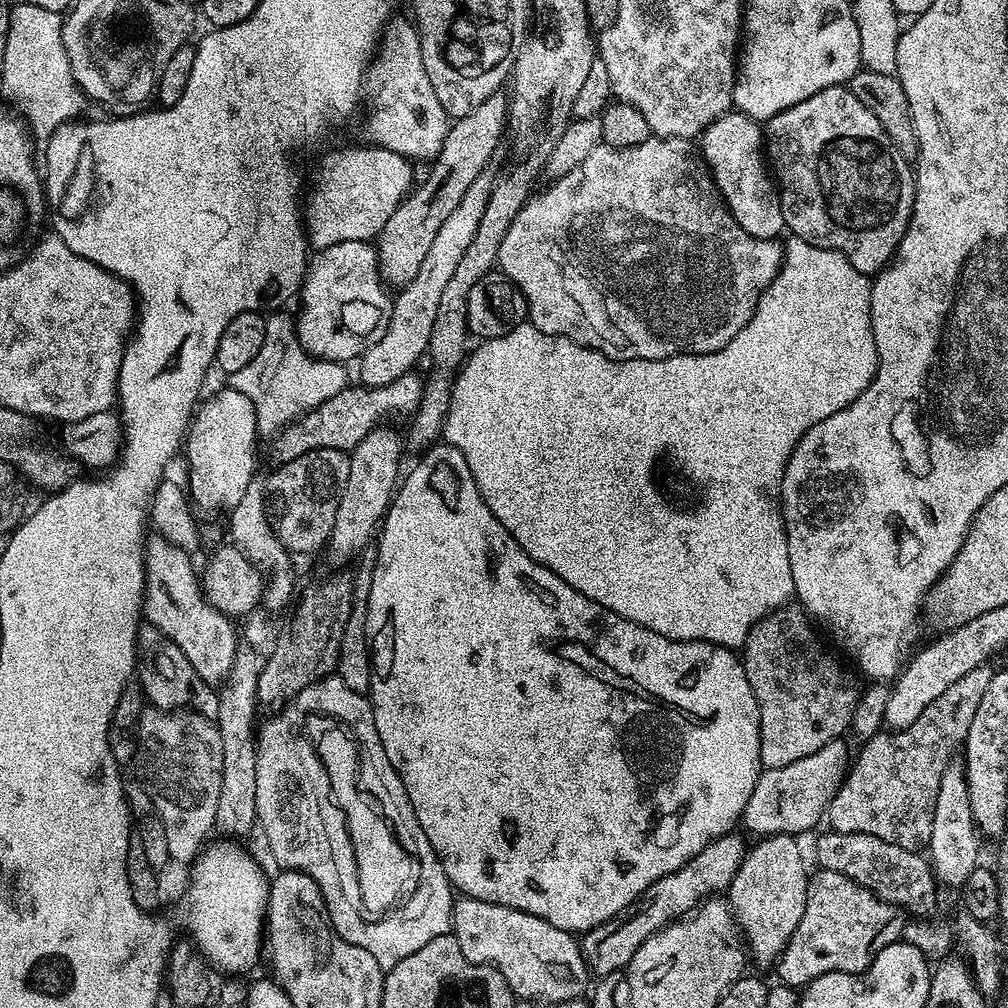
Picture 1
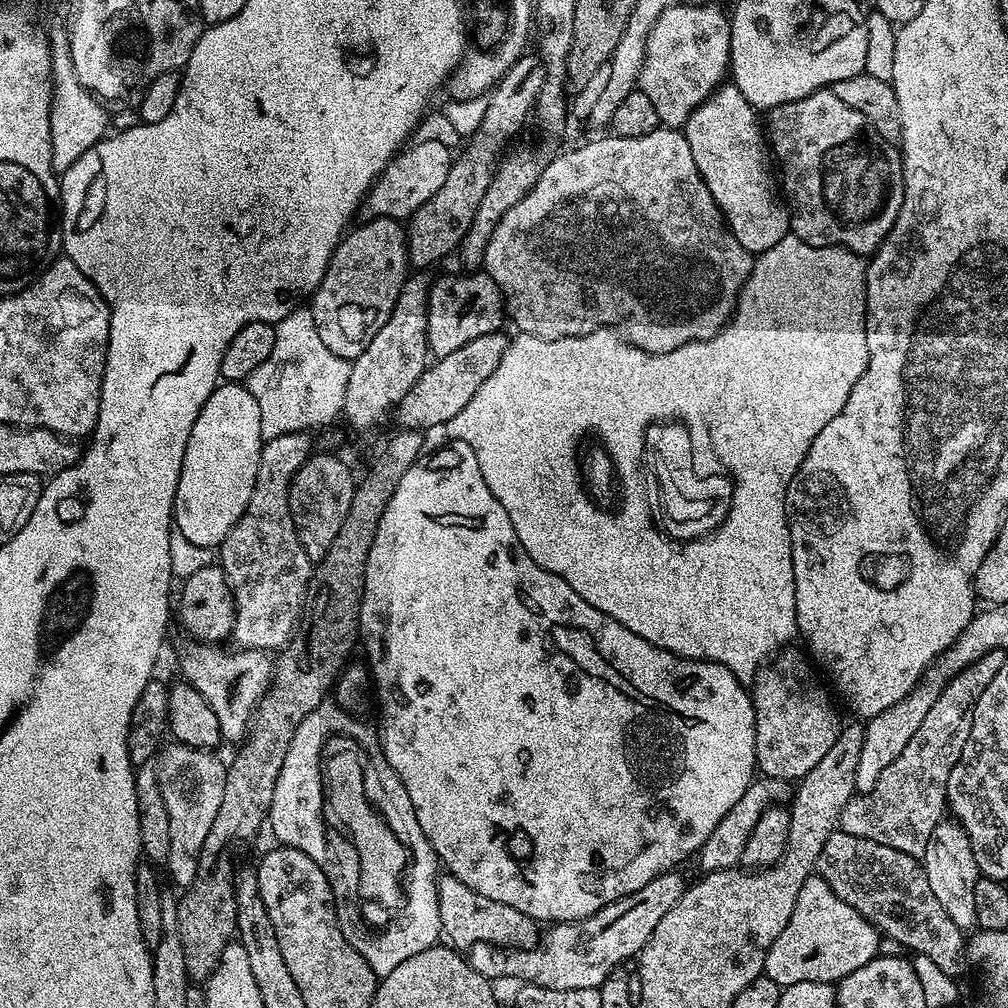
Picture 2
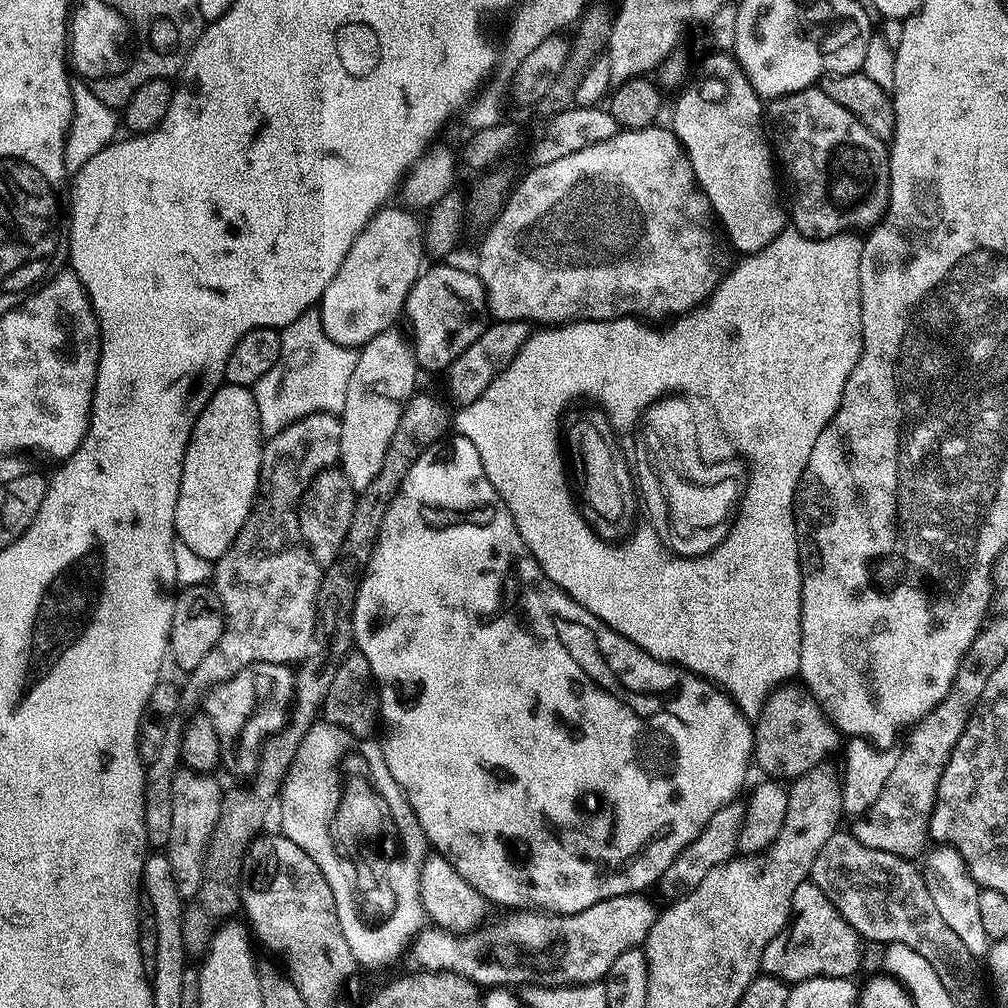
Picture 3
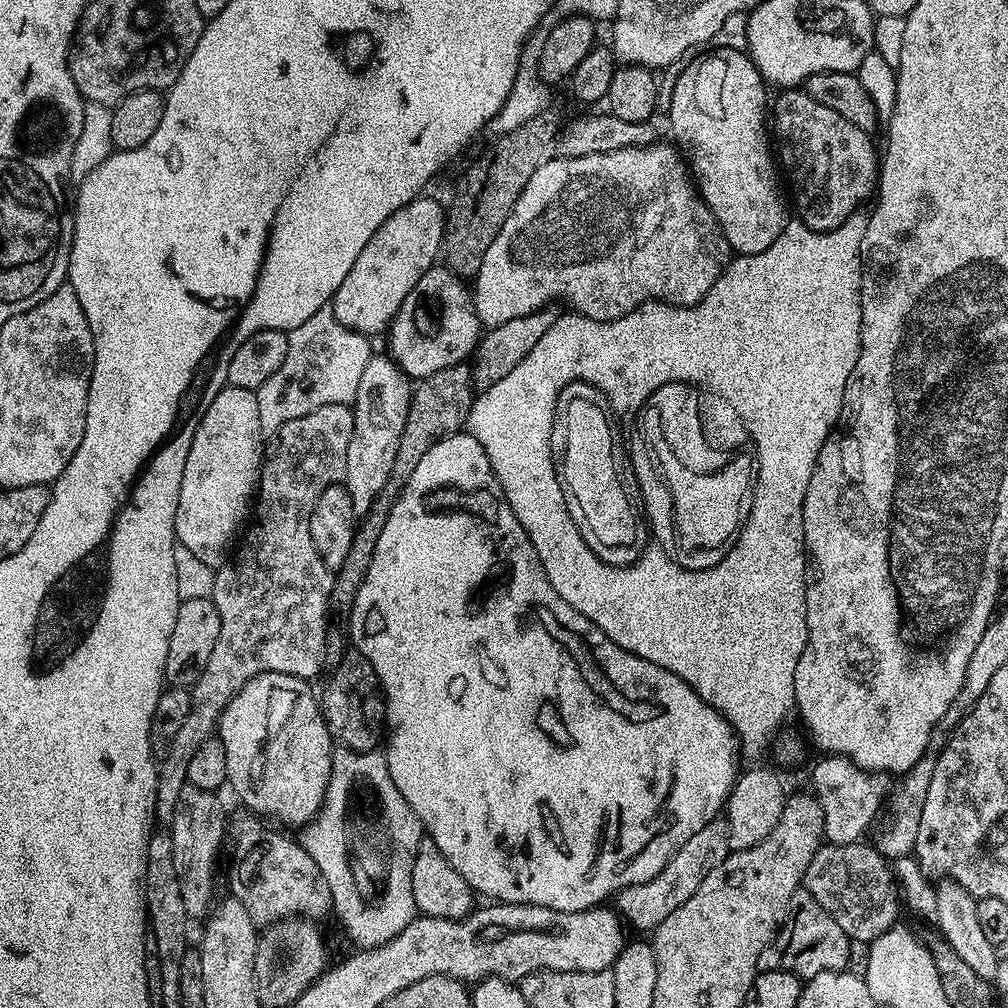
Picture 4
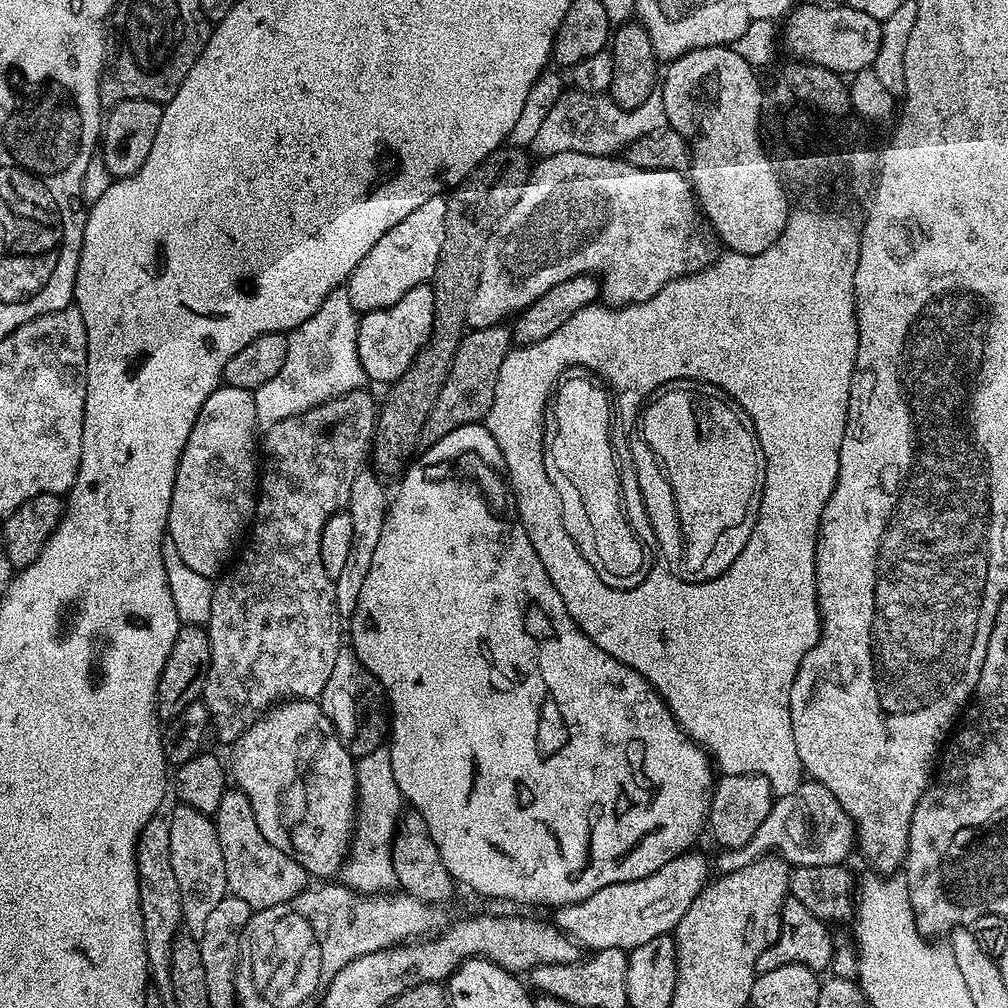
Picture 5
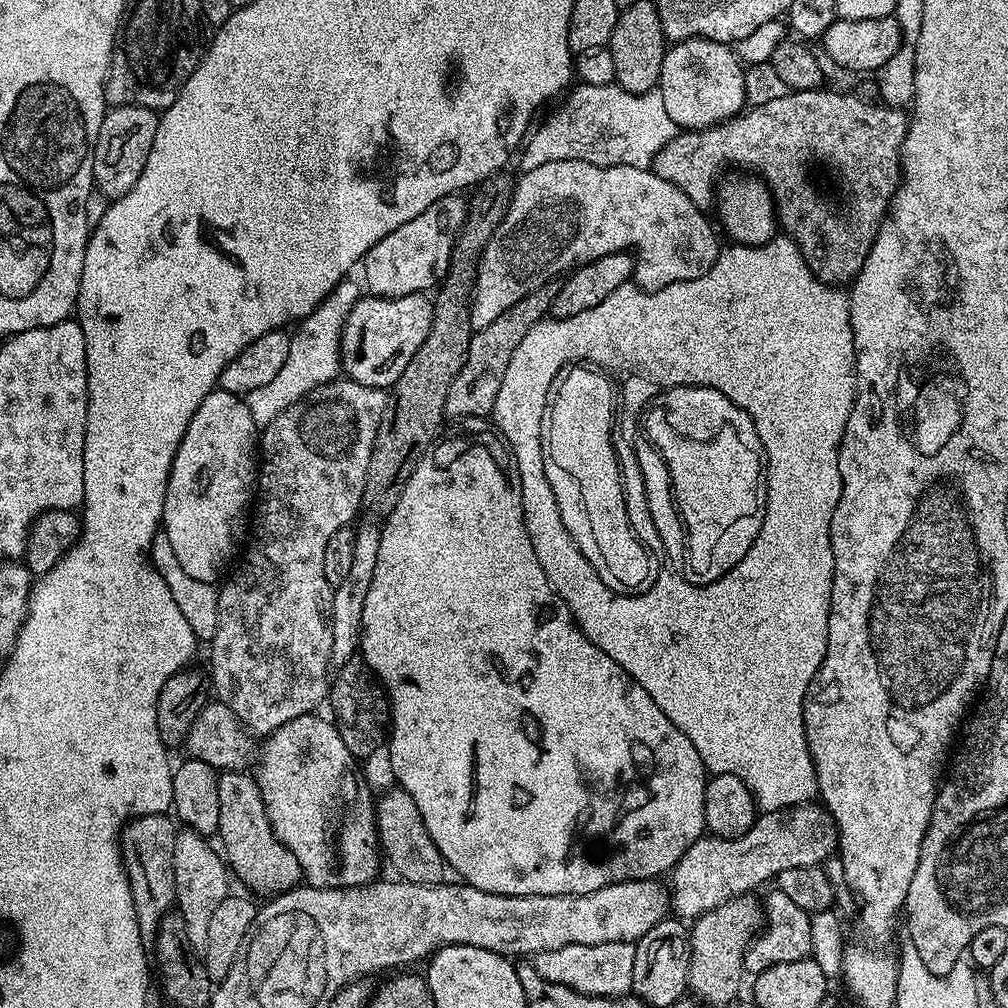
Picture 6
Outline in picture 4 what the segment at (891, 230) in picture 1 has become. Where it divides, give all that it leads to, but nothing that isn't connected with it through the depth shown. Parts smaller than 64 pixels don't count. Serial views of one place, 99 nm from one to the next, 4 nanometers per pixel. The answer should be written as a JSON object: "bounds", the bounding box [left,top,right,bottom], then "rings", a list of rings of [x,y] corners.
{"bounds":[770,90,878,232],"rings":[[[784,90],[784,91],[781,91],[779,93],[779,95],[780,95],[780,97],[778,97],[777,100],[775,97],[774,103],[771,105],[771,108],[770,108],[770,132],[771,132],[771,135],[774,137],[775,147],[778,149],[779,167],[782,169],[783,175],[786,177],[786,180],[787,180],[786,175],[788,175],[788,180],[790,183],[792,183],[792,196],[791,196],[791,192],[790,192],[790,200],[791,200],[791,203],[792,203],[792,200],[794,203],[796,203],[795,215],[798,217],[798,219],[800,219],[800,221],[803,222],[803,224],[805,226],[807,226],[808,228],[813,228],[813,230],[815,232],[827,232],[831,229],[837,228],[838,225],[840,225],[840,221],[846,219],[846,217],[848,217],[848,215],[850,215],[852,212],[857,211],[857,209],[859,209],[861,207],[861,205],[863,205],[860,203],[862,203],[863,200],[866,199],[867,196],[871,194],[871,192],[873,195],[874,189],[877,187],[877,184],[878,184],[878,152],[877,152],[877,149],[876,149],[876,152],[874,149],[872,149],[873,137],[871,135],[869,135],[869,133],[863,132],[862,130],[858,130],[858,126],[854,126],[850,122],[846,122],[840,114],[834,114],[834,110],[827,109],[827,107],[822,106],[822,104],[820,102],[814,102],[814,100],[808,96],[808,93],[803,90]]]}

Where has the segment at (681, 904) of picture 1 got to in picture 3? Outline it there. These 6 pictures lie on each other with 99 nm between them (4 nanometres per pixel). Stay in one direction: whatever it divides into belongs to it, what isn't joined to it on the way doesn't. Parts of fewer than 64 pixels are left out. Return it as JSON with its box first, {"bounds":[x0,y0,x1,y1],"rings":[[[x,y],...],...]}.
{"bounds":[410,894,657,986],"rings":[[[640,894],[606,898],[586,910],[578,910],[578,914],[565,916],[539,910],[508,910],[497,920],[489,919],[463,934],[425,926],[412,940],[410,955],[417,969],[453,972],[478,986],[603,981],[614,961],[626,950],[641,947],[650,934],[650,926],[654,926],[657,909],[652,909],[644,898]]]}

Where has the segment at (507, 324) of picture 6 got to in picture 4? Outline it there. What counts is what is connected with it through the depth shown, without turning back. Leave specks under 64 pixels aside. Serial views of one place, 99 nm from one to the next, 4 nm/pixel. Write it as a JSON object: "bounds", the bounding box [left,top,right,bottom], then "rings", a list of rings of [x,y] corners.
{"bounds":[331,363,474,606],"rings":[[[467,363],[455,364],[446,370],[438,370],[434,374],[423,377],[412,389],[410,410],[406,414],[406,426],[402,430],[402,438],[398,442],[398,455],[394,458],[394,470],[390,470],[390,478],[386,486],[372,503],[372,508],[363,517],[354,534],[354,542],[350,546],[350,554],[346,554],[346,562],[335,573],[332,582],[331,599],[344,606],[350,606],[356,597],[356,586],[361,576],[366,574],[370,566],[370,558],[374,558],[374,546],[378,546],[378,534],[382,534],[382,526],[386,526],[386,518],[392,509],[392,503],[400,497],[400,491],[406,486],[410,474],[418,467],[418,462],[430,446],[442,442],[448,436],[457,435],[467,425],[468,415],[474,399],[473,369]]]}

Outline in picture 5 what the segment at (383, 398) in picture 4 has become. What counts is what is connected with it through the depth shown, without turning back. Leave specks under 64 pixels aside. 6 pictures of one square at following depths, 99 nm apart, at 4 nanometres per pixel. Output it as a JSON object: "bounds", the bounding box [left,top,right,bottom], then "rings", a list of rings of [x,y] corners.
{"bounds":[334,470,390,618],"rings":[[[361,470],[354,478],[354,486],[350,490],[346,510],[350,514],[350,522],[354,522],[354,542],[350,542],[350,558],[346,558],[346,567],[342,569],[342,574],[334,578],[336,610],[344,618],[351,617],[356,608],[358,594],[362,594],[362,586],[366,583],[366,573],[370,570],[371,560],[374,559],[374,549],[378,546],[378,538],[382,538],[384,519],[388,517],[390,496],[389,493],[384,493],[385,481],[379,475],[369,472]]]}

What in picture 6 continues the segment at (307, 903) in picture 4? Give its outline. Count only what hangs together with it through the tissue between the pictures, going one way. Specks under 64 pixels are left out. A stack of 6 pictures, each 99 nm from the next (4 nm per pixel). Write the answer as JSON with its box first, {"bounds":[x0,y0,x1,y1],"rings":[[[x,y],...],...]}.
{"bounds":[218,770,302,898],"rings":[[[224,770],[219,773],[218,782],[218,837],[222,855],[230,869],[249,888],[247,891],[261,892],[264,898],[280,895],[301,883],[302,873],[298,858],[272,833],[260,787],[251,775],[240,770]]]}

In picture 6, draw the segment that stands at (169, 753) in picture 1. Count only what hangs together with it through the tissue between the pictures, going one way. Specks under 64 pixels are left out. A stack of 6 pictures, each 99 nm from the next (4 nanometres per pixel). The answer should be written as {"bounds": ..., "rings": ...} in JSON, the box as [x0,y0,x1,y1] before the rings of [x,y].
{"bounds":[174,830,230,950],"rings":[[[191,830],[177,831],[174,842],[175,907],[186,922],[188,943],[196,950],[206,946],[206,930],[210,927],[210,914],[214,914],[214,906],[230,895],[230,869],[223,855],[208,843],[205,837]]]}

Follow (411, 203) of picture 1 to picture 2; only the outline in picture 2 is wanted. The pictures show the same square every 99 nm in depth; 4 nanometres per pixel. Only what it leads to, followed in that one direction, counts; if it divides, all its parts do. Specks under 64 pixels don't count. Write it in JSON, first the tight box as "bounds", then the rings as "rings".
{"bounds":[407,54,545,270],"rings":[[[525,54],[509,66],[487,93],[488,105],[480,128],[465,143],[469,144],[465,146],[464,153],[453,159],[446,182],[407,221],[408,258],[413,269],[428,270],[424,268],[438,263],[451,252],[453,255],[459,249],[464,235],[470,230],[476,208],[482,202],[482,194],[486,194],[486,186],[490,186],[498,157],[505,151],[504,143],[527,122],[528,116],[530,120],[545,82],[543,60],[539,55]]]}

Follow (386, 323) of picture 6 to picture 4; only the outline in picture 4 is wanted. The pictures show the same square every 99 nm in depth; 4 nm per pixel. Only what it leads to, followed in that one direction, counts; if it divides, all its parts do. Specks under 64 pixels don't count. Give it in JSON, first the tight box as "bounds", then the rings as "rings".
{"bounds":[386,266,482,378],"rings":[[[434,266],[426,270],[426,274],[418,278],[418,286],[406,294],[406,302],[402,302],[398,314],[392,319],[386,339],[391,359],[409,378],[423,378],[465,363],[475,353],[482,325],[476,313],[473,293],[469,289],[467,292],[464,284],[465,281],[448,271],[447,267]]]}

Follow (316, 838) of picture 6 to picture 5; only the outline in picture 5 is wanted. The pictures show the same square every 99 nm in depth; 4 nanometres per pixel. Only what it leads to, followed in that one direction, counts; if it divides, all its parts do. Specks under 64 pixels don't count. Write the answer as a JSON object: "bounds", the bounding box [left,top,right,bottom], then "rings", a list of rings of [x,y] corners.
{"bounds":[230,700,324,846],"rings":[[[293,700],[277,703],[261,715],[255,724],[249,724],[235,742],[234,747],[240,751],[230,754],[230,776],[235,787],[248,795],[250,806],[256,804],[254,818],[258,822],[258,830],[262,830],[262,838],[274,846],[284,840],[284,820],[280,820],[280,796],[284,796],[284,788],[292,784],[292,776],[296,776],[296,768],[292,768],[292,760],[300,764],[300,748],[304,748],[304,736],[312,736],[316,732],[316,724],[320,724],[320,716],[324,711],[316,700]]]}

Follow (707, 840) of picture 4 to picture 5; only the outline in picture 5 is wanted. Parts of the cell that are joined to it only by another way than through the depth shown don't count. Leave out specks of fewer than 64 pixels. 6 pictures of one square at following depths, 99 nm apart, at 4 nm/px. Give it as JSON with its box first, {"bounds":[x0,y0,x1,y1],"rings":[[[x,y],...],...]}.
{"bounds":[554,851,710,950],"rings":[[[696,851],[683,852],[646,878],[602,886],[602,890],[590,894],[590,898],[557,907],[554,917],[556,927],[590,950],[631,950],[650,942],[650,938],[669,935],[710,880],[708,860]]]}

